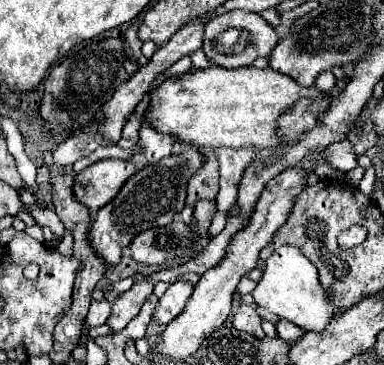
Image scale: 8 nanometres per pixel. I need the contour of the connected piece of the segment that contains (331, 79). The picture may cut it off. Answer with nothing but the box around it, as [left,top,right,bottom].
[315,72,335,92]

